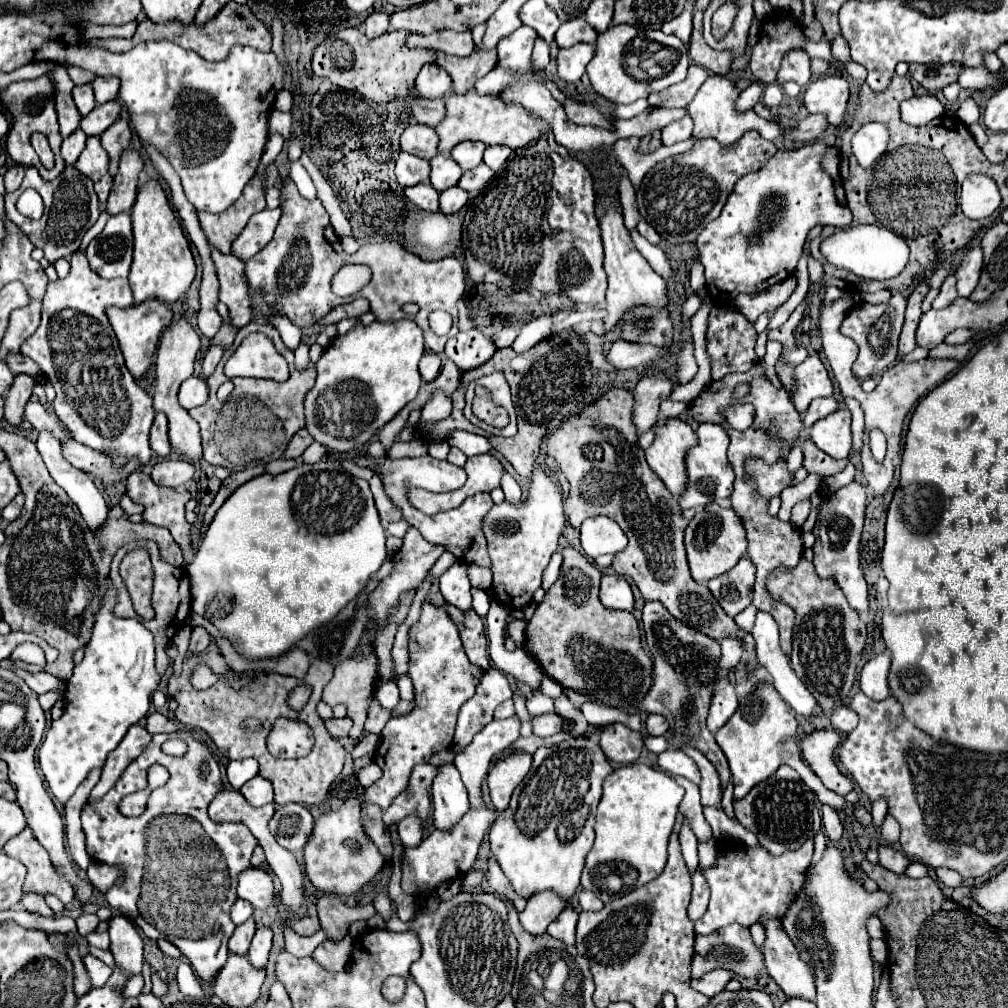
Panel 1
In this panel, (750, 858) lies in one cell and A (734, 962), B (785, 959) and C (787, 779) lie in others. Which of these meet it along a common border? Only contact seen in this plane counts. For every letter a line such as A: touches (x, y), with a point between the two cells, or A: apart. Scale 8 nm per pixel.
A: touches (722, 927)
B: touches (770, 917)
C: touches (784, 851)

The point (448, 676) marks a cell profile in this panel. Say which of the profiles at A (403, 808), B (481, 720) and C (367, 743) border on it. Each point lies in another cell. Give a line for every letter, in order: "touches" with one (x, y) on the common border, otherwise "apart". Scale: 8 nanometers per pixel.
A: touches (407, 784)
B: touches (461, 706)
C: touches (377, 746)

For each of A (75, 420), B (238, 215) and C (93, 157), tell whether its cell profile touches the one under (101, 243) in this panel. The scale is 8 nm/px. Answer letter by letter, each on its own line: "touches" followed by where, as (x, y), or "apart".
A: touches (97, 273)
B: apart
C: apart

